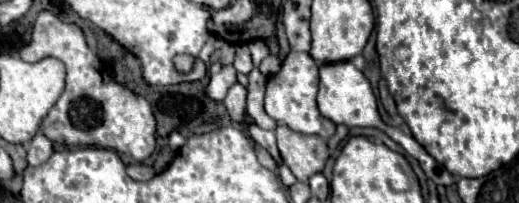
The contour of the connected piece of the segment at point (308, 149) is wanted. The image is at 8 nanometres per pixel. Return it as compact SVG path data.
M280 124L276 128L276 140L282 162L300 182L308 182L312 174L322 172L328 158L326 140L322 140L320 136L292 132L286 124Z

